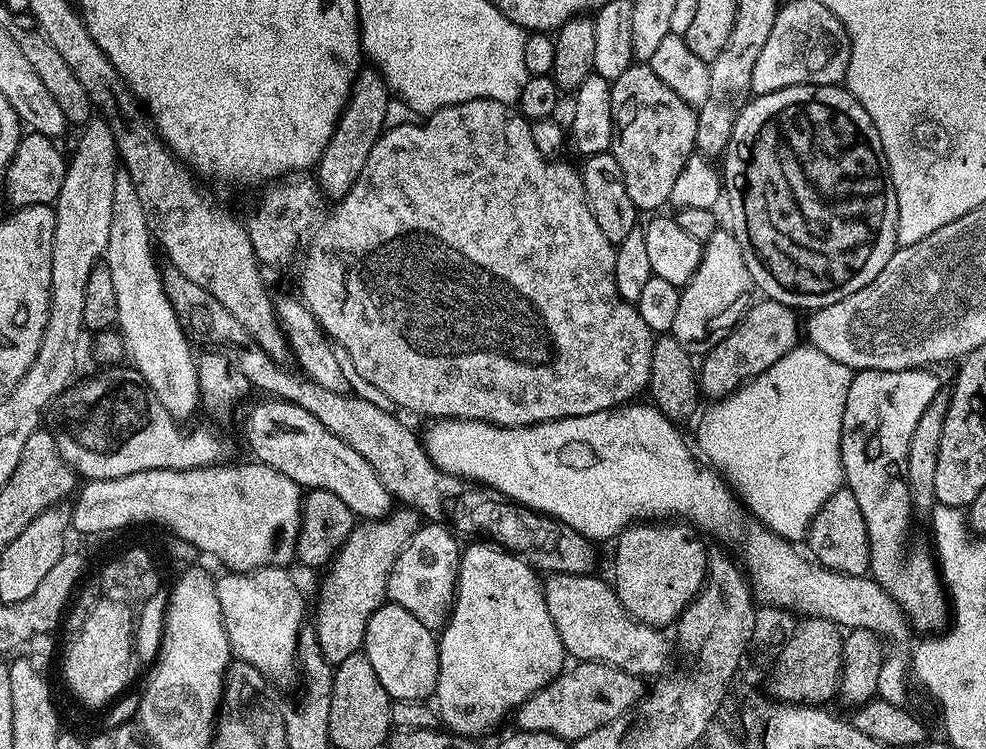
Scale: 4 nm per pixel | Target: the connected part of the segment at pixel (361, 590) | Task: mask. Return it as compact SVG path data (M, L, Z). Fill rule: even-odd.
M407 506L393 507L381 520L357 523L346 542L335 553L334 559L323 573L324 585L316 600L316 641L329 664L340 664L350 654L361 651L366 622L374 610L385 603L388 594L390 570L402 550L414 538L422 523L417 509Z

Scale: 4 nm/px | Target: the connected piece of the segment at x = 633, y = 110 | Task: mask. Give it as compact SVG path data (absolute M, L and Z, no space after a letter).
M644 62L633 63L618 79L611 81L612 97L610 98L610 114L612 115L612 147L610 149L618 166L622 170L622 178L626 182L626 194L630 194L630 202L641 213L655 213L668 204L670 186L674 186L674 178L678 178L678 170L686 166L686 162L696 152L696 113L697 111L678 98L674 90L663 84L651 67Z

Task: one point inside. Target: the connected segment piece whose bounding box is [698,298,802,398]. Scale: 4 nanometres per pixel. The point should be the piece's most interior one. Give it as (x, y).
(768, 330)

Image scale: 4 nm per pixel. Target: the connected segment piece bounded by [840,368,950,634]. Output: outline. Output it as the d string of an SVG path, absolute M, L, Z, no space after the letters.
M906 370L857 371L846 394L846 410L842 414L840 461L844 484L854 494L862 518L866 518L866 534L870 538L871 579L883 586L908 615L915 631L936 634L949 623L950 605L937 561L931 551L916 548L904 556L908 527L914 509L908 493L906 462L910 450L910 434L918 418L930 406L938 388L932 385L931 371Z

